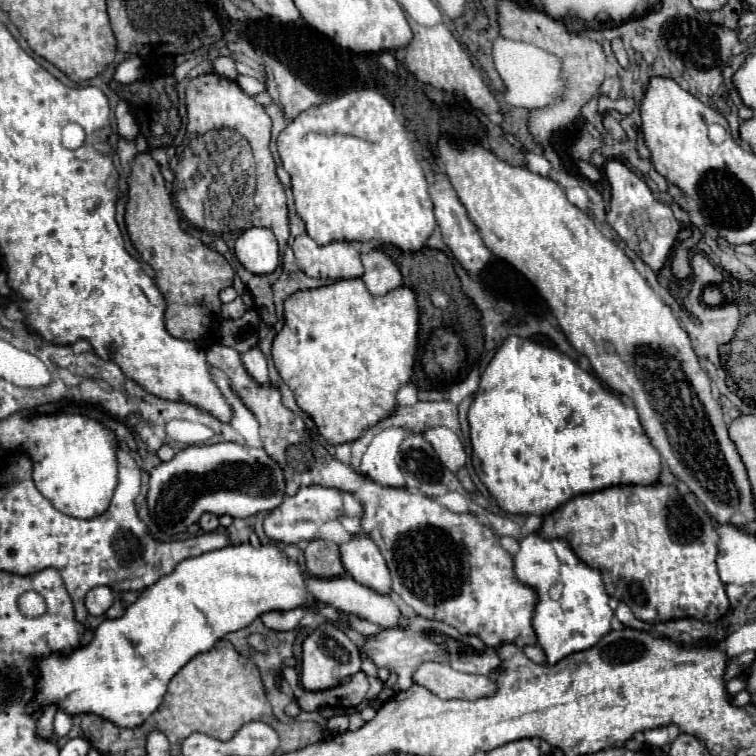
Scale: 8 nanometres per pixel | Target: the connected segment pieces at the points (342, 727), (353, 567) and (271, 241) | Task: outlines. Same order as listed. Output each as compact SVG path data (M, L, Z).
M334 715L334 717L328 719L326 727L332 733L344 733L344 731L348 731L348 717L346 715Z
M352 535L350 541L340 545L340 557L346 573L358 583L378 589L378 593L390 593L390 573L378 545L366 535Z
M250 227L236 241L236 257L254 275L270 275L278 267L278 241L266 227Z

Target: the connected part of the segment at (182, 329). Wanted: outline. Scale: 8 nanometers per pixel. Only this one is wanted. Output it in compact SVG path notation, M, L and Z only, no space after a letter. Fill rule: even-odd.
M150 153L136 155L126 205L126 227L132 245L154 271L154 281L166 299L166 329L172 337L200 341L208 317L220 303L218 293L232 285L234 271L228 261L208 249L200 239L180 229L180 215L164 187L164 177Z

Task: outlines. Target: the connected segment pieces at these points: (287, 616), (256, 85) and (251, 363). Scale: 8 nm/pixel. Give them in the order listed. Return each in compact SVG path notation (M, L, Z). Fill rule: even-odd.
M292 609L292 611L270 611L264 613L260 619L268 629L274 631L292 631L298 627L300 619L304 615L304 609Z
M238 77L236 81L242 87L242 91L248 95L258 95L258 93L266 91L266 85L262 81L256 81L254 77Z
M248 349L242 353L242 363L248 375L258 383L258 385L268 385L268 367L266 367L266 357L262 355L260 349Z

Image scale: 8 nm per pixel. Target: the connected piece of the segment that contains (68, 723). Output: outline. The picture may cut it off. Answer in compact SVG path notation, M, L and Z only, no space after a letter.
M60 709L54 717L54 733L58 737L64 737L70 729L72 729L72 717L64 709Z

